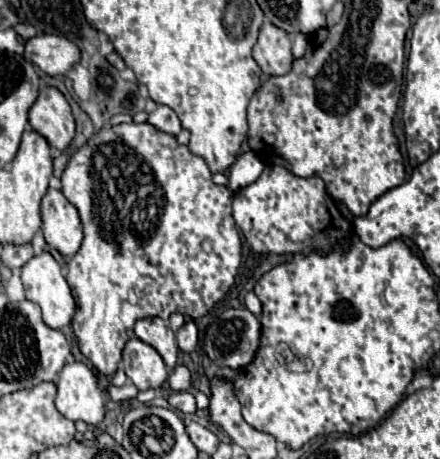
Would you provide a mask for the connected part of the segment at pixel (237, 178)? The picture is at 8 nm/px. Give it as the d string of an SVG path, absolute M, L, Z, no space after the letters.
M246 151L242 153L236 163L230 167L228 173L228 187L232 191L238 191L250 183L254 183L258 179L258 175L262 173L264 163L254 155L254 151Z

